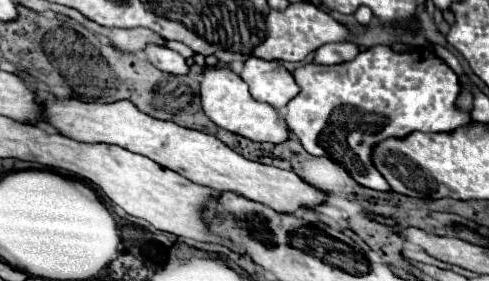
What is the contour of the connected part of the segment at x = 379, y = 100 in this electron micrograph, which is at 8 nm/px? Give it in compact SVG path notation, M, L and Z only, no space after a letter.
M376 45L360 53L354 61L338 65L304 65L294 71L294 79L300 87L300 93L286 105L286 123L296 133L304 149L316 157L328 157L342 165L360 185L390 191L390 185L374 169L370 161L372 147L386 137L404 137L412 131L442 133L454 131L460 125L470 121L470 115L456 109L454 101L460 93L458 75L440 59L434 51L418 47L404 53L394 53L390 47Z

